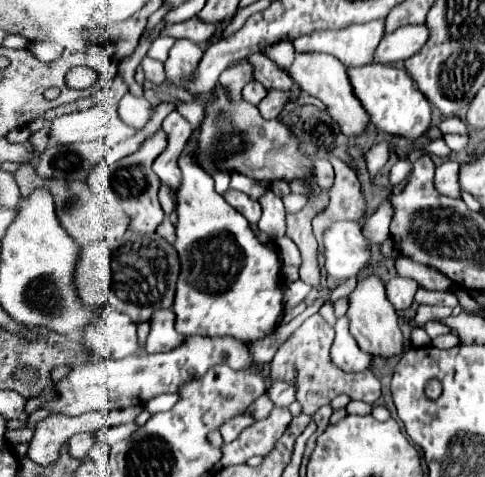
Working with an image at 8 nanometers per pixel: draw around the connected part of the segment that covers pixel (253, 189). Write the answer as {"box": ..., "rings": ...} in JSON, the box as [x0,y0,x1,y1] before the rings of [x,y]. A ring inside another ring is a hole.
{"box":[231,171,267,199],"rings":[[[231,171],[231,187],[237,191],[243,191],[243,193],[249,193],[249,197],[253,197],[253,199],[259,199],[261,193],[267,191],[257,179],[245,177],[243,173],[237,173],[237,171]]]}

